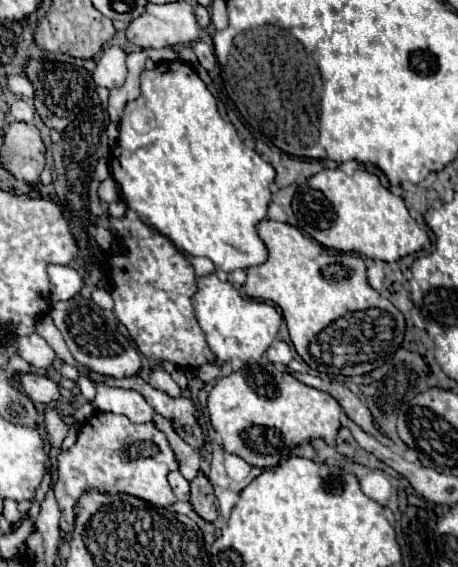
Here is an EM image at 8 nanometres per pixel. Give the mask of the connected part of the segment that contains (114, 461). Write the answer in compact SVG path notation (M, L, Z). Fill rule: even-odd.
M94 412L80 428L76 444L68 450L58 452L60 474L54 486L54 496L62 512L62 530L72 530L74 502L78 502L78 498L88 490L126 492L154 506L172 506L176 502L176 496L168 484L168 474L178 468L178 458L166 434L152 422L132 424L126 416Z

